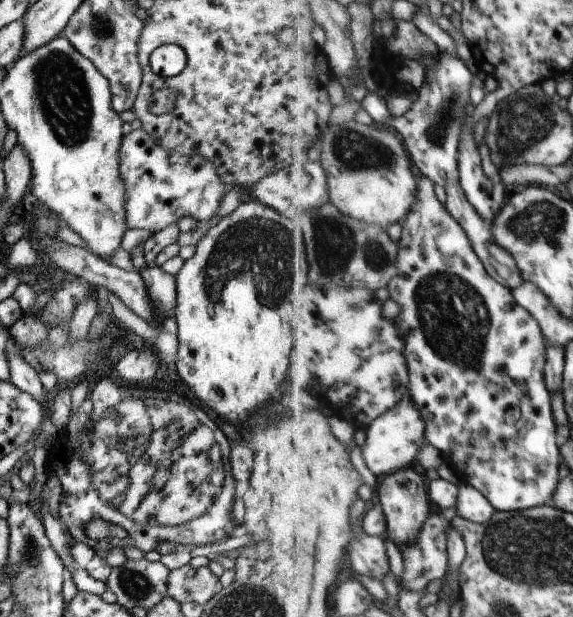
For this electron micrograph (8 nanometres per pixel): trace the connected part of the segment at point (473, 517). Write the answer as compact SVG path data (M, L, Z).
M466 483L458 487L460 491L456 507L461 518L483 526L495 516L496 508L480 490Z

